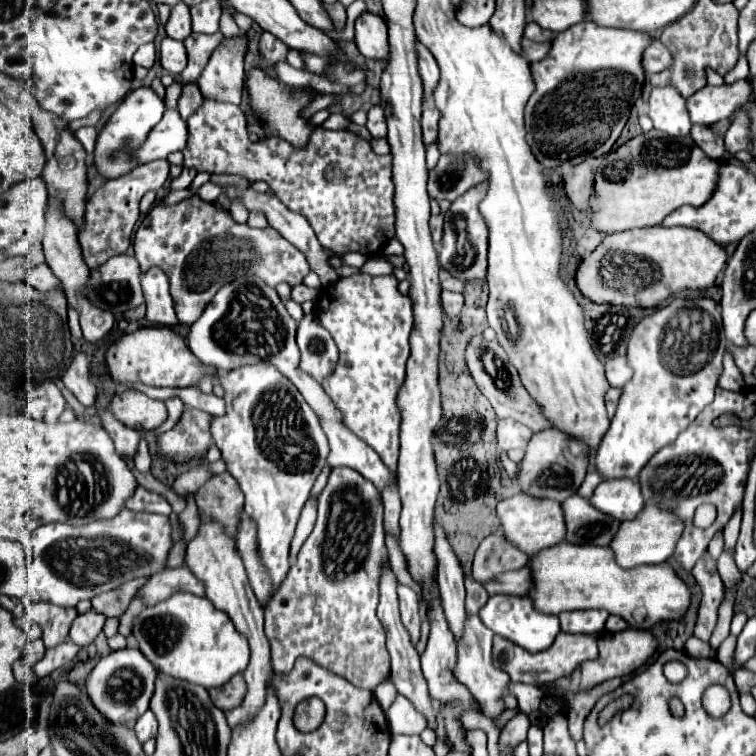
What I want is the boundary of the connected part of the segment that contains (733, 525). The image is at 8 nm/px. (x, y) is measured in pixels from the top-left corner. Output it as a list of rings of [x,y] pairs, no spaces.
[[[737,508],[737,512],[735,512],[735,516],[729,520],[729,524],[725,526],[725,532],[723,532],[723,536],[725,536],[725,548],[733,554],[733,548],[735,548],[735,542],[737,542],[737,536],[739,536],[739,526],[741,526],[741,514],[743,514],[743,510],[741,508]]]

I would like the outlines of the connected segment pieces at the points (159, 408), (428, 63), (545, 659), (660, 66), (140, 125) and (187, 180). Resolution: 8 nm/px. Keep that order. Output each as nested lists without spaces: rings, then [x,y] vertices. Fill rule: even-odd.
[[[133,388],[111,398],[111,412],[117,420],[139,432],[155,430],[167,420],[167,408],[163,400],[153,400]]]
[[[417,42],[417,60],[419,60],[419,74],[423,78],[423,86],[425,86],[425,100],[429,100],[433,96],[433,88],[437,88],[437,80],[439,80],[439,66],[435,62],[435,58],[431,56],[431,52]]]
[[[559,632],[551,648],[531,654],[529,650],[513,644],[511,640],[495,636],[493,638],[493,662],[497,664],[497,668],[505,670],[513,682],[527,682],[527,684],[553,682],[557,678],[571,676],[583,662],[597,658],[597,652],[599,652],[597,644],[599,644],[599,636],[597,634],[567,634],[567,632]]]
[[[653,40],[653,44],[645,50],[645,56],[643,56],[643,68],[645,68],[645,72],[649,72],[649,74],[663,72],[671,64],[673,64],[671,52],[659,40]]]
[[[149,86],[135,88],[115,108],[113,116],[109,118],[107,126],[101,130],[101,134],[97,138],[97,146],[95,146],[95,154],[93,154],[93,162],[105,178],[117,178],[117,176],[121,176],[133,168],[133,162],[129,162],[129,154],[145,142],[149,130],[161,120],[163,112],[165,112],[163,98]]]
[[[183,168],[183,172],[181,172],[177,178],[173,178],[173,180],[171,180],[171,192],[187,190],[187,188],[191,186],[191,182],[193,182],[195,174],[197,174],[197,172],[193,172],[193,170],[189,170],[189,168]]]

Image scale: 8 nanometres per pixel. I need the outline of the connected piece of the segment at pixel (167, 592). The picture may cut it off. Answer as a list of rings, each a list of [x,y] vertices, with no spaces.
[[[181,566],[151,576],[149,582],[143,588],[139,588],[137,594],[149,606],[169,598],[173,592],[191,592],[197,596],[205,596],[205,584],[201,584],[201,580],[197,580],[197,576],[193,576],[193,572],[189,572],[187,566]]]

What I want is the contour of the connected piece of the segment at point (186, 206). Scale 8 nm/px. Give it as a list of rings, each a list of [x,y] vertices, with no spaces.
[[[199,196],[185,198],[171,206],[155,204],[135,232],[133,250],[141,268],[159,266],[169,272],[175,314],[185,326],[191,326],[203,314],[205,306],[223,284],[247,270],[259,268],[259,276],[271,286],[279,282],[287,282],[289,286],[301,284],[303,276],[311,270],[305,254],[293,248],[275,228],[267,226],[265,230],[257,230],[235,224],[229,212],[217,210]]]

